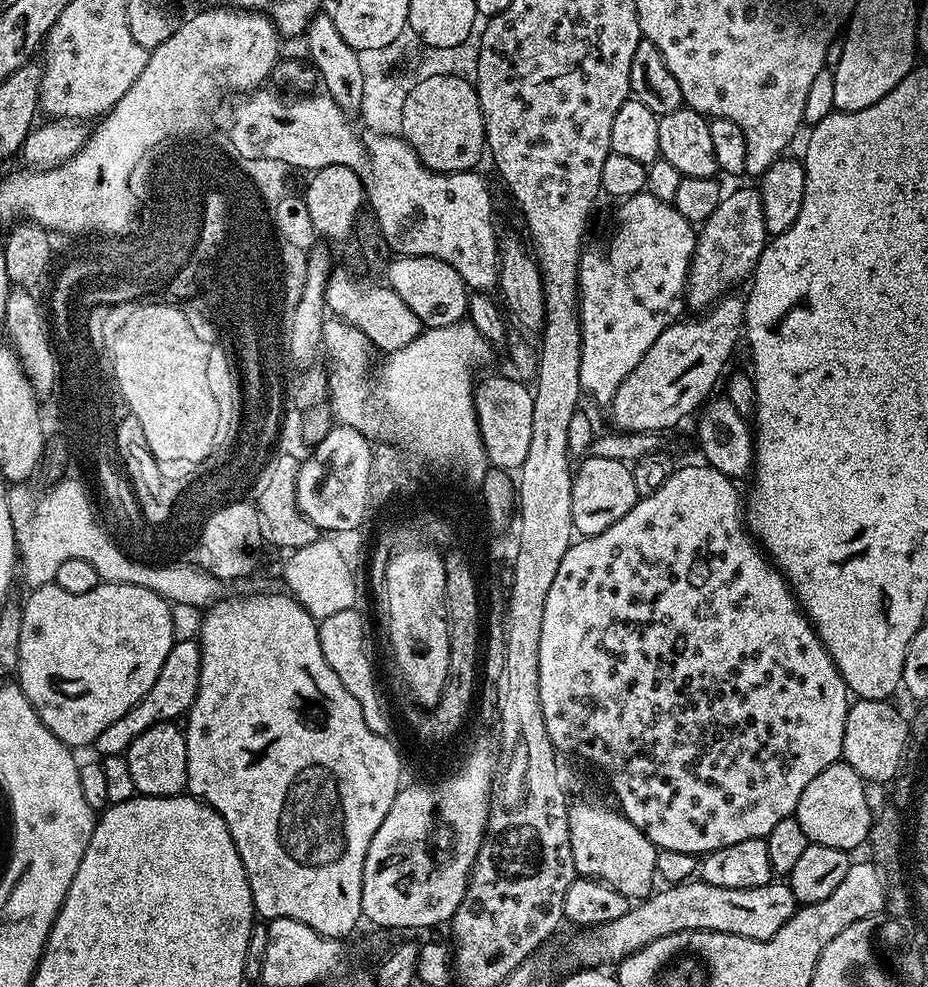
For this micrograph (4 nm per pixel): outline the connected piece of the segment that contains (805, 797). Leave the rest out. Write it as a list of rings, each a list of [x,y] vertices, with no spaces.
[[[837,762],[826,766],[826,770],[802,790],[802,798],[798,798],[794,815],[798,826],[802,826],[802,834],[813,844],[834,846],[851,853],[852,848],[869,839],[873,826],[874,808],[868,805],[868,792],[864,788],[867,788],[866,781],[849,764]]]

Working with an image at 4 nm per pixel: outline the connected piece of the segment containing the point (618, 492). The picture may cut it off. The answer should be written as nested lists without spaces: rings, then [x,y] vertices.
[[[585,455],[572,478],[572,527],[581,537],[602,534],[637,502],[631,467],[614,458]]]

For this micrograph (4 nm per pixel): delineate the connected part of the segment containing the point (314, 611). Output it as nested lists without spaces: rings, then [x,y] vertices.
[[[332,538],[315,540],[309,546],[295,549],[289,556],[284,566],[287,591],[318,622],[357,605],[358,590],[353,567],[342,559],[338,543]]]

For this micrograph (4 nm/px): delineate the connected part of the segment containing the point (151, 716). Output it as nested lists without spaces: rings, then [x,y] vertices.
[[[196,640],[175,641],[162,670],[158,670],[158,678],[154,678],[154,686],[150,686],[146,695],[126,714],[122,714],[122,718],[118,718],[118,722],[106,726],[106,730],[102,730],[102,734],[98,734],[94,745],[94,751],[98,754],[97,757],[125,755],[128,747],[134,742],[134,738],[138,738],[138,734],[150,730],[150,726],[176,722],[187,717],[194,698],[198,694],[198,678],[200,677],[201,666],[202,654],[200,653],[200,645]]]

